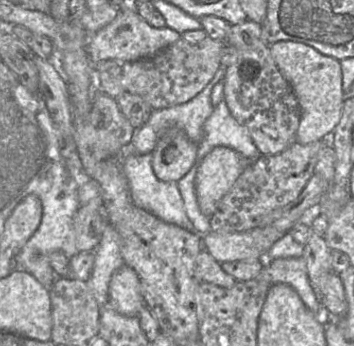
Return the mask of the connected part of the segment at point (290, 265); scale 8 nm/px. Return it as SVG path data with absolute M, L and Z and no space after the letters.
M303 256L301 258L280 258L272 261L263 258L262 262L262 266L267 267L271 275L271 286L277 283L290 285L317 318L322 318L323 322L329 319L328 311L318 301L310 285L306 261Z

